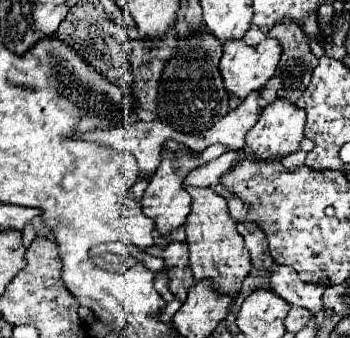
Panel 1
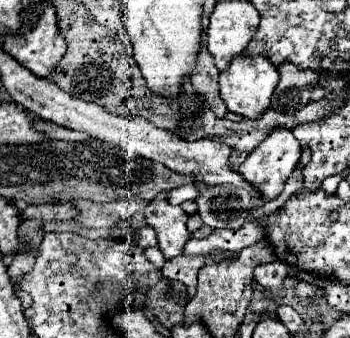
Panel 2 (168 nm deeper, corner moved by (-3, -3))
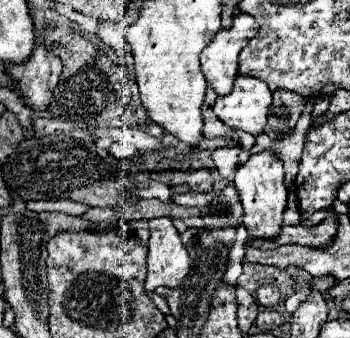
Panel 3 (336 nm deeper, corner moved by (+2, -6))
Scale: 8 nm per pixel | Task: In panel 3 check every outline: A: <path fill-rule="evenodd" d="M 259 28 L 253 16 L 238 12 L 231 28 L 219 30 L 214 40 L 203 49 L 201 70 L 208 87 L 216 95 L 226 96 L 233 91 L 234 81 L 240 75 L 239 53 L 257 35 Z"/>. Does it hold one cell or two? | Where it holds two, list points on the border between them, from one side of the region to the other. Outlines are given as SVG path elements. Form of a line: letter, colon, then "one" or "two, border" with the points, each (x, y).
A: one

